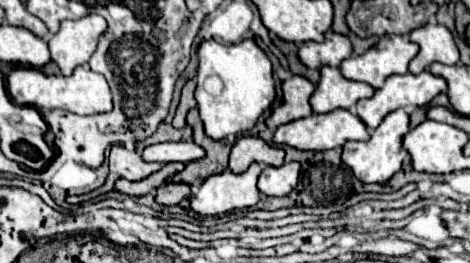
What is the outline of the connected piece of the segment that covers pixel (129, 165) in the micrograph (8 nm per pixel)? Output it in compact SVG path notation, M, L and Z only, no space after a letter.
M113 145L111 153L109 153L109 177L107 177L107 181L97 191L93 191L93 195L81 195L81 197L77 195L77 197L69 197L67 201L69 203L83 203L91 197L97 197L97 195L111 191L115 181L121 177L129 179L129 181L141 181L159 169L161 169L161 163L147 163L135 151L127 151L121 145Z

